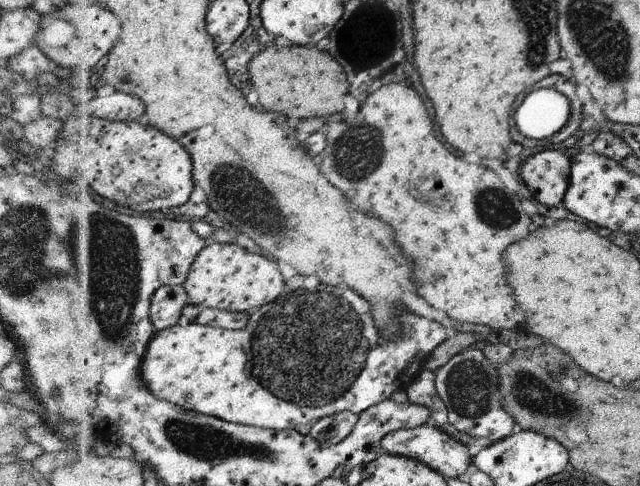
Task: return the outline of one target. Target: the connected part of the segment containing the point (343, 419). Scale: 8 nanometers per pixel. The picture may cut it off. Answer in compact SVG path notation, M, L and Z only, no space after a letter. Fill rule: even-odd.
M351 411L335 413L314 424L311 434L319 442L336 445L351 434L358 420L358 414Z

